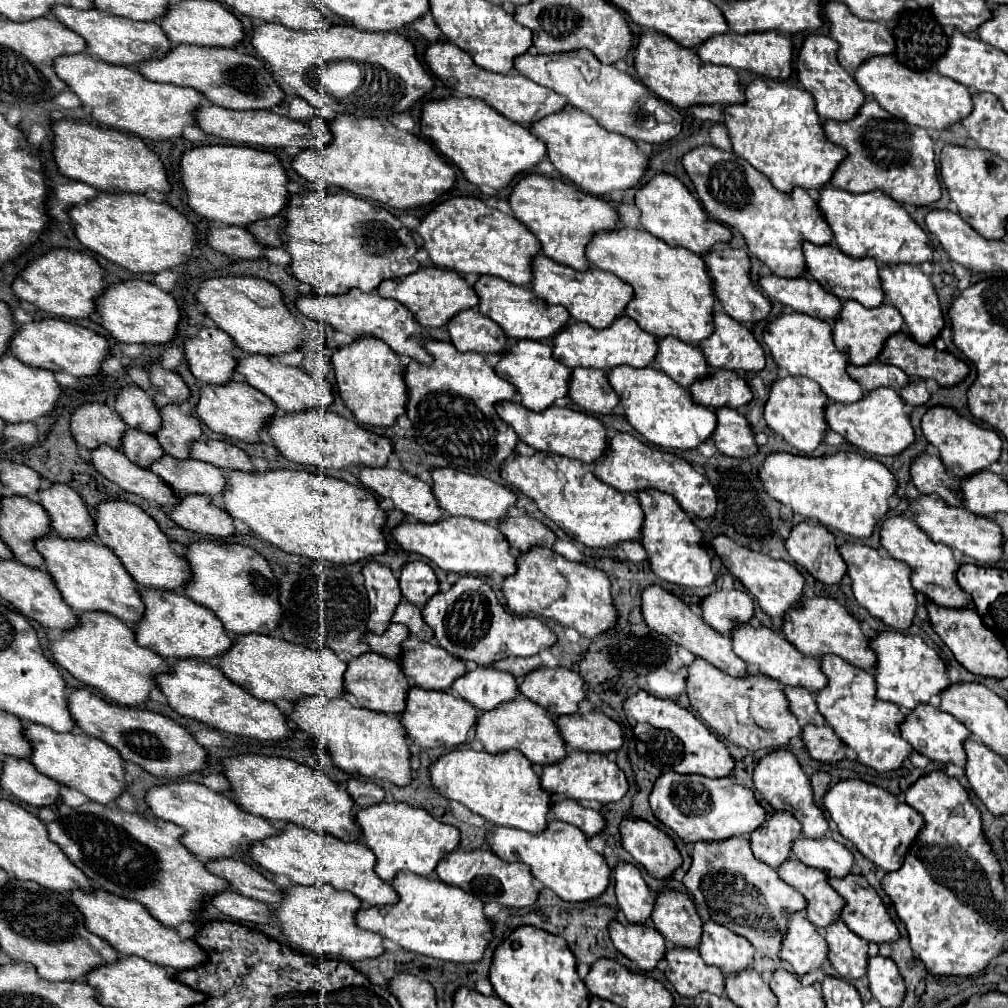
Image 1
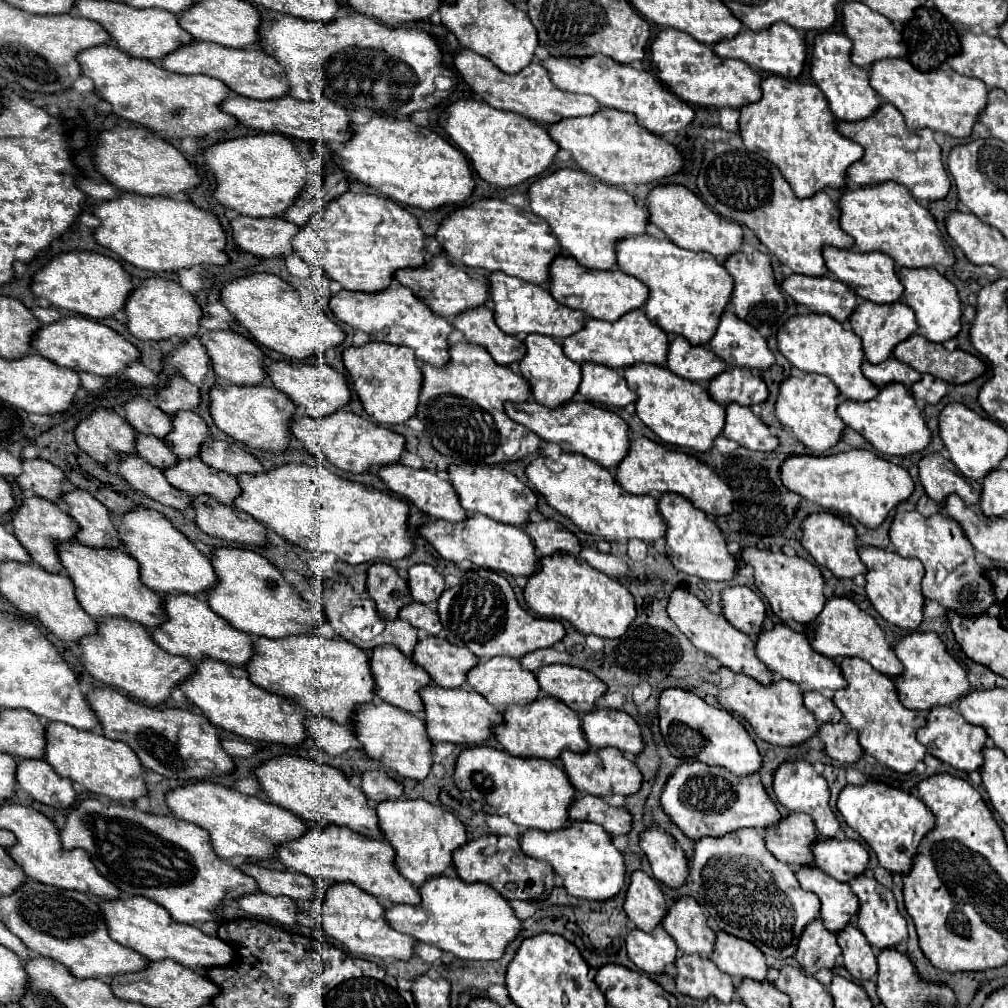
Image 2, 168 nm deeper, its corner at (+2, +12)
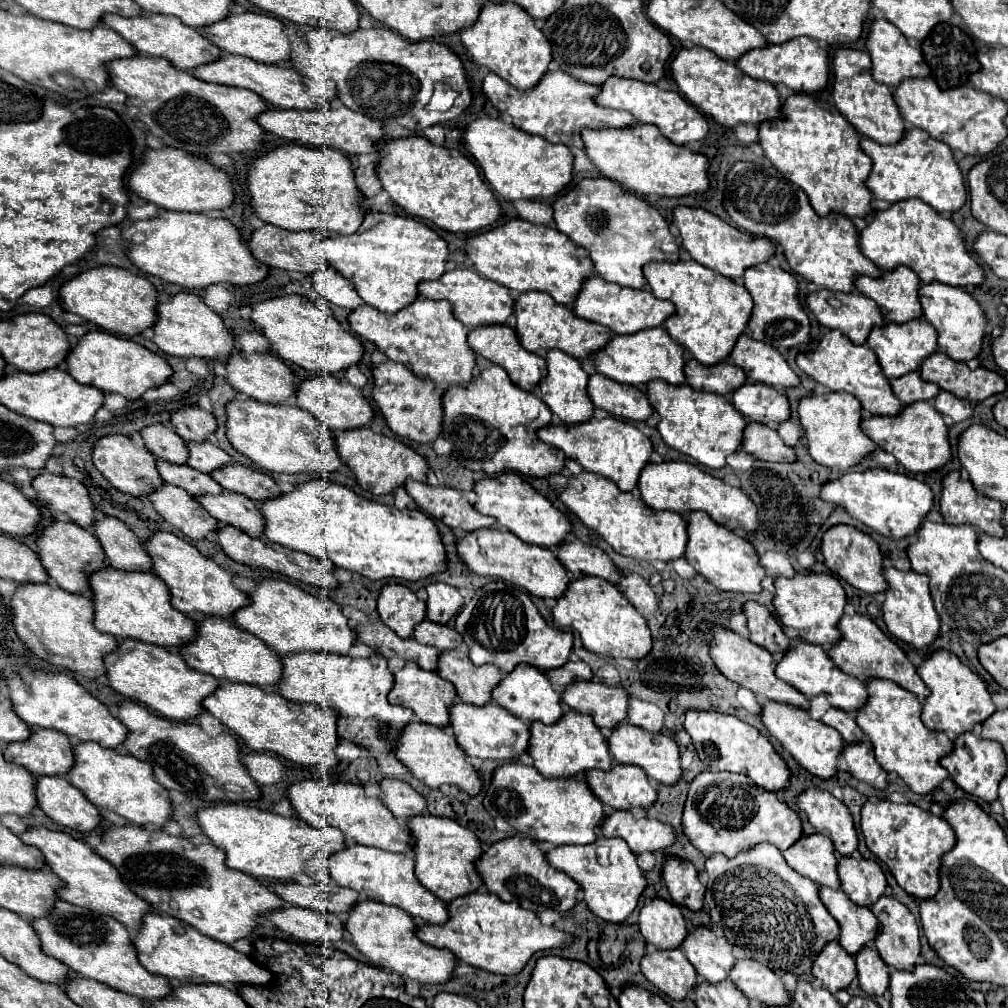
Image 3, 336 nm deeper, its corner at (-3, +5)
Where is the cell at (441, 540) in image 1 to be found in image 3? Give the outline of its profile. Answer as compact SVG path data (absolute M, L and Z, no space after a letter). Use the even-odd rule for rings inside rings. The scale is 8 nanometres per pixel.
M496 527L488 529L476 529L464 537L456 539L456 551L458 557L466 563L466 567L478 575L490 575L500 577L512 585L518 585L526 591L530 591L536 597L552 597L558 599L570 581L566 569L556 559L556 553L548 547L528 545L510 531L502 531Z

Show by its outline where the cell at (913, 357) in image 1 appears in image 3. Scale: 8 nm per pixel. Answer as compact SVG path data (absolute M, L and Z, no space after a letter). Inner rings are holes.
M936 351L936 355L924 359L920 375L924 381L932 381L944 391L968 401L984 401L986 397L1006 389L1006 381L1000 373L984 367L970 369L966 363L948 359L942 351Z

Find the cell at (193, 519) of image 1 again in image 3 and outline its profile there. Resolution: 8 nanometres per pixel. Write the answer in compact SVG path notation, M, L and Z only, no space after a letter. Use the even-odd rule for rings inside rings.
M220 523L220 531L216 531L216 535L218 535L218 543L220 543L222 551L228 557L232 557L234 561L238 561L238 563L246 563L246 565L252 565L252 567L282 573L282 575L286 575L290 579L298 579L302 583L316 585L316 587L336 587L336 579L332 577L332 569L334 569L332 561L320 563L316 557L310 557L306 553L282 547L278 543L268 543L268 541L262 541L258 537L248 537L248 533L240 531L240 529L232 527L232 525L226 525L226 523L224 525Z

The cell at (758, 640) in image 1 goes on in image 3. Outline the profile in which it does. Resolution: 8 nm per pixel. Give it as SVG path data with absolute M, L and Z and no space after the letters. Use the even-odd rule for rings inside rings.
M800 641L798 645L790 647L782 659L776 665L776 677L780 677L782 681L790 683L792 687L796 687L800 693L804 693L806 697L812 695L830 695L832 697L832 707L844 709L844 711L856 711L864 705L868 693L864 687L864 681L846 675L844 671L840 671L826 655L826 651L820 645L812 645L806 641Z

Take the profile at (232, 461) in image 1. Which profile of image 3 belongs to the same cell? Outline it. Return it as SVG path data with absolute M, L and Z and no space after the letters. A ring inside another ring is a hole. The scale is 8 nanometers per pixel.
M240 463L224 465L216 471L212 471L210 477L214 481L218 481L224 489L242 493L242 495L250 497L252 501L264 501L264 499L272 499L272 497L280 495L280 489L270 475L266 475L264 471L240 465Z

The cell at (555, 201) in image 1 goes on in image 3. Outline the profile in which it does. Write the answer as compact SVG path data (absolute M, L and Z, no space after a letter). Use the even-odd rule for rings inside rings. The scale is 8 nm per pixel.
M604 177L584 179L580 185L556 197L554 225L576 245L590 251L594 273L622 287L642 289L646 285L642 267L648 261L678 261L680 247L666 219L644 199Z

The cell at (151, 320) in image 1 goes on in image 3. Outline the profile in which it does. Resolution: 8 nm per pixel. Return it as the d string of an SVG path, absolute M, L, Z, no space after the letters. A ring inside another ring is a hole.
M176 293L170 299L158 301L156 323L152 325L154 343L168 355L176 357L202 357L212 359L214 355L228 355L232 345L232 335L224 327L224 321L218 313L204 305L204 301L194 293Z

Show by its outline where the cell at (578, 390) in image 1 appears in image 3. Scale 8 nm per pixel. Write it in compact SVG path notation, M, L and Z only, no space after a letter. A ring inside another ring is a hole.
M594 373L588 379L588 395L594 407L600 407L614 417L646 421L646 417L652 413L646 393L640 387L628 387L624 383L616 383L600 373Z

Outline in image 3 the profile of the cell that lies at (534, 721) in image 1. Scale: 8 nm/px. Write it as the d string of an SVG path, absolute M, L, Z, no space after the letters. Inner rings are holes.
M568 711L560 717L560 721L552 725L544 725L540 721L530 723L530 741L528 755L534 759L534 767L544 777L570 777L576 773L584 773L588 769L604 769L612 767L612 757L608 753L608 745L600 729L588 719L588 715L580 715L576 711Z

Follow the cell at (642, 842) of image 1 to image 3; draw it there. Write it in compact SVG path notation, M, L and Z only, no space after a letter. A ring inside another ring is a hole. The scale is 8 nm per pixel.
M666 857L662 865L662 881L666 883L670 897L676 905L684 905L692 911L704 905L704 885L698 881L698 869L680 857Z

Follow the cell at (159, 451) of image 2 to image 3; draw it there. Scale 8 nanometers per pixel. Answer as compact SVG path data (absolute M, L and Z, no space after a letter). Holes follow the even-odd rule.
M158 459L156 467L158 467L158 473L164 479L164 483L178 485L178 487L186 489L190 495L200 495L200 493L218 495L218 493L222 493L222 487L210 475L204 475L188 465L172 465L172 463L164 463L162 459Z

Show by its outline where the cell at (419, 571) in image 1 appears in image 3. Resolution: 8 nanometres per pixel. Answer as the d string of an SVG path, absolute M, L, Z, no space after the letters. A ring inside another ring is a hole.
M430 583L426 585L426 593L426 617L436 623L448 623L464 605L458 589L446 583Z

